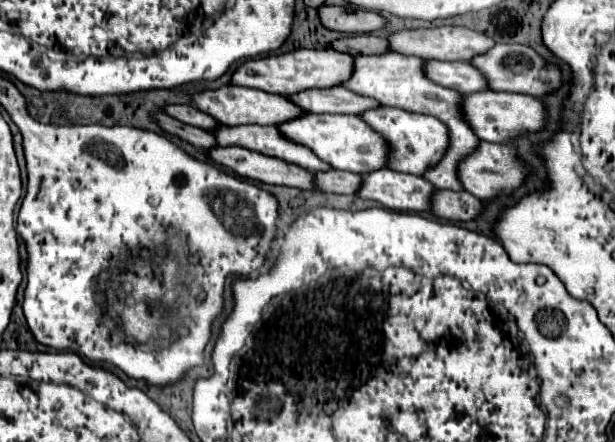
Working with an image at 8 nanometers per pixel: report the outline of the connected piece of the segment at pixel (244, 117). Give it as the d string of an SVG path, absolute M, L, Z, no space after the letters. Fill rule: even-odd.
M222 86L218 90L198 92L198 94L192 96L192 106L198 108L200 112L204 112L204 114L210 114L220 124L228 124L228 126L240 126L240 124L276 126L280 122L292 120L292 118L302 114L292 102L288 102L286 96L276 96L276 94L268 94L268 92L262 92L262 90L238 88L238 86Z

